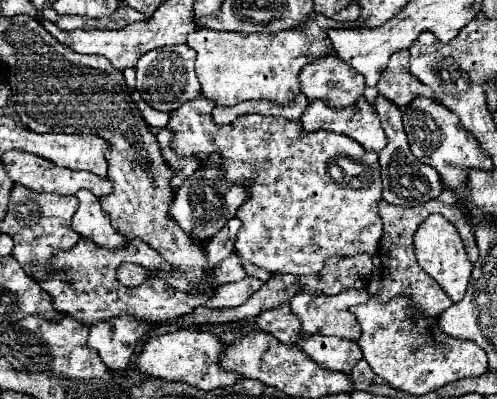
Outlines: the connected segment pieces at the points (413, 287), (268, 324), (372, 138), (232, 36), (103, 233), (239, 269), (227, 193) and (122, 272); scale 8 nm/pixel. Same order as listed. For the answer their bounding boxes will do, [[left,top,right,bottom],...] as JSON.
[[379,199,479,317],[257,303,299,343],[301,95,387,151],[187,15,339,107],[71,191,127,249],[213,255,245,285],[169,159,247,245],[117,263,148,286]]

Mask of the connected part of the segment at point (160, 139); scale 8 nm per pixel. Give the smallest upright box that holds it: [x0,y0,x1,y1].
[157,129,171,165]

